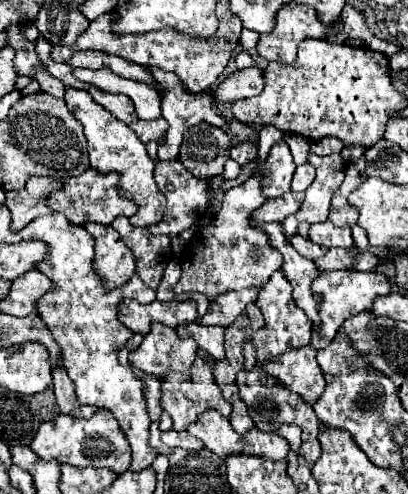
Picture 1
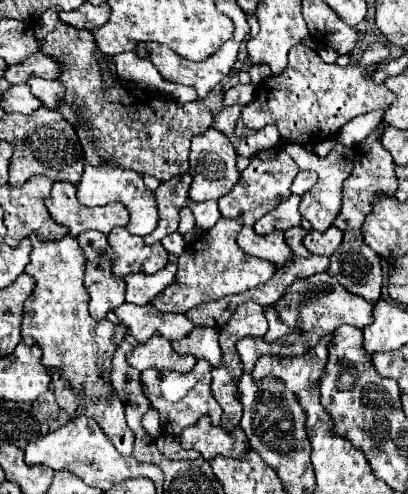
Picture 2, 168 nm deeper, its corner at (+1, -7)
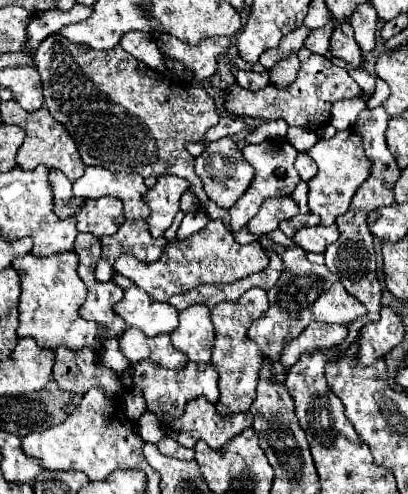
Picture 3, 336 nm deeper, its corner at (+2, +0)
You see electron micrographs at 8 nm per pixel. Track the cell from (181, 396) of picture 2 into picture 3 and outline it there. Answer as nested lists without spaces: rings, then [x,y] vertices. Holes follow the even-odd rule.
[[[140,361],[134,365],[134,385],[144,393],[144,399],[148,403],[148,411],[154,413],[164,425],[170,425],[180,413],[184,413],[184,405],[196,397],[208,397],[214,405],[220,399],[218,393],[218,373],[212,363],[196,365],[188,363],[182,369],[164,369],[152,361]]]

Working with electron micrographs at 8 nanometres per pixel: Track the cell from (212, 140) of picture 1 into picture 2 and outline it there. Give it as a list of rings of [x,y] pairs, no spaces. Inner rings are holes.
[[[215,128],[205,132],[203,136],[195,136],[191,144],[191,154],[189,154],[189,164],[191,170],[189,174],[193,176],[189,198],[195,202],[205,202],[205,200],[219,200],[221,196],[229,194],[233,186],[239,182],[241,172],[235,166],[235,148],[229,142],[229,138]]]

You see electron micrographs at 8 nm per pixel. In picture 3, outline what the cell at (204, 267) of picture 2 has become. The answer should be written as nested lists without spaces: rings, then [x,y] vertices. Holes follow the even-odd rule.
[[[212,219],[202,231],[194,233],[190,239],[186,241],[172,239],[166,245],[160,261],[146,265],[132,255],[120,255],[114,263],[114,269],[124,277],[128,277],[130,281],[134,281],[140,289],[144,289],[154,301],[168,301],[172,295],[186,293],[188,289],[202,283],[206,285],[234,283],[252,273],[260,273],[260,269],[266,269],[268,263],[270,263],[268,251],[258,241],[240,245],[234,239],[232,231],[224,227],[222,219]]]

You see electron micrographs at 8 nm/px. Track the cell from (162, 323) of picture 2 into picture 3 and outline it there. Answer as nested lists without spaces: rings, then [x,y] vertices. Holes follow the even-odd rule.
[[[140,287],[126,289],[124,299],[114,307],[114,311],[130,327],[136,327],[150,337],[172,333],[178,325],[178,309],[170,303],[158,303],[150,299]]]

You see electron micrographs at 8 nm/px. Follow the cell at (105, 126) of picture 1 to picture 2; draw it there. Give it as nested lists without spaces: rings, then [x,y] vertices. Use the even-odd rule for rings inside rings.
[[[87,164],[85,166],[85,174],[77,186],[77,200],[83,206],[105,206],[109,202],[121,202],[131,214],[127,230],[131,234],[137,234],[137,236],[147,236],[149,232],[153,232],[157,226],[157,220],[159,220],[155,196],[151,190],[145,188],[143,178],[137,176],[137,172],[113,168],[111,164],[103,164],[103,166],[89,166]]]

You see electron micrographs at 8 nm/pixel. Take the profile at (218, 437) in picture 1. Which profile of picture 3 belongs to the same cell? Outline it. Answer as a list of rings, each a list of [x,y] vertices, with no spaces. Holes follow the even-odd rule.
[[[198,397],[190,401],[184,415],[172,423],[170,435],[184,447],[194,447],[198,441],[206,441],[212,449],[218,449],[250,425],[250,411],[224,417],[216,413],[216,407],[206,397]]]

